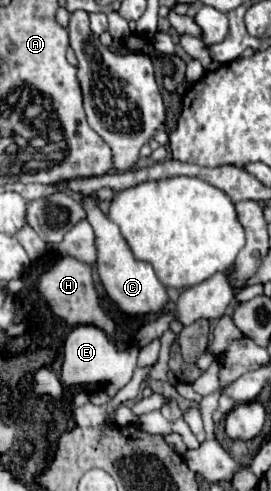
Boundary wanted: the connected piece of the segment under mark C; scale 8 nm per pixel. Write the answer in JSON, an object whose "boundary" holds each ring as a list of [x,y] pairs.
{"boundary":[[[94,196],[84,198],[84,208],[88,214],[88,222],[96,232],[96,248],[98,248],[98,276],[108,292],[108,298],[128,316],[148,316],[160,314],[168,304],[168,292],[156,278],[154,268],[148,262],[136,262],[126,240],[122,238],[118,226],[108,220],[108,216],[98,208]]]}

